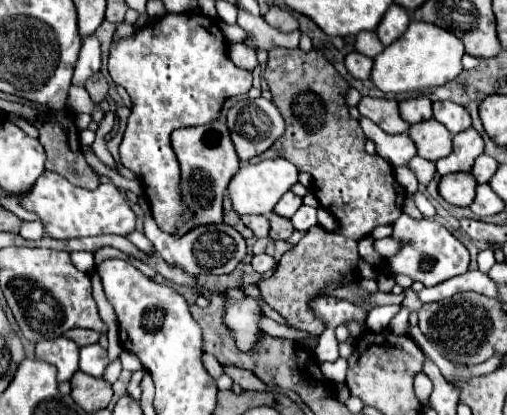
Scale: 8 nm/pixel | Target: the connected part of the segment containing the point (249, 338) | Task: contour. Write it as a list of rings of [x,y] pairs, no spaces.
[[[226,297],[224,323],[234,331],[234,341],[242,351],[248,351],[256,341],[256,335],[260,333],[256,313],[260,313],[260,307],[254,299],[248,297],[246,301],[234,301]]]

